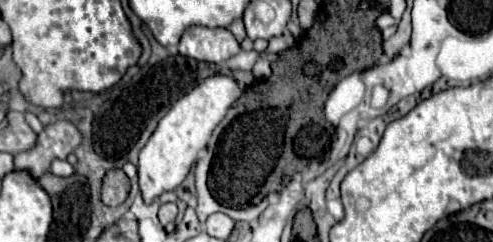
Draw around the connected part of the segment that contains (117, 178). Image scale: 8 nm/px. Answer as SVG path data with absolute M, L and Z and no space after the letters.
M111 170L111 172L107 172L107 176L103 180L101 200L107 206L119 206L129 196L129 190L131 190L131 184L129 184L129 178L125 176L125 172L123 170Z

